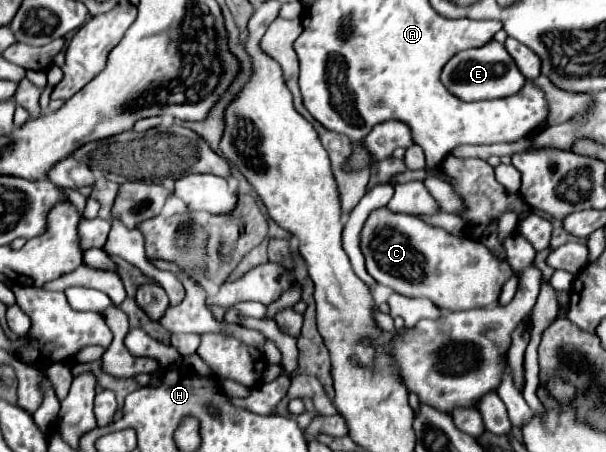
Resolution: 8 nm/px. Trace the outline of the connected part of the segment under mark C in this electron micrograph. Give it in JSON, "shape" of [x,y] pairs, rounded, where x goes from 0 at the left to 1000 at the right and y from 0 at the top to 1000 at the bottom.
{"shape":[[[625,460],[606,482],[606,491],[596,509],[596,553],[599,553],[602,580],[606,580],[606,602],[625,628],[649,637],[649,646],[655,646],[662,655],[708,659],[718,677],[724,677],[724,686],[734,686],[734,690],[817,677],[823,668],[830,628],[847,606],[837,571],[817,566],[800,540],[748,522],[738,509],[708,500],[685,478],[652,473],[639,460]]]}

